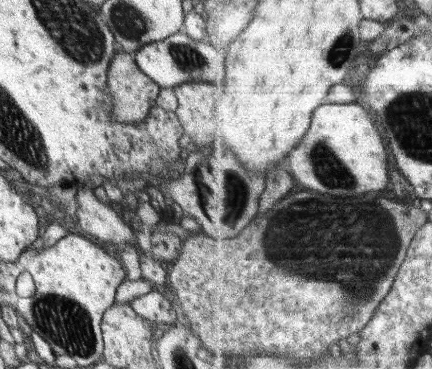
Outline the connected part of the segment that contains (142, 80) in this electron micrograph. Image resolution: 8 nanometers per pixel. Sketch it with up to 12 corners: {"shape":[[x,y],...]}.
{"shape":[[117,51],[107,87],[110,116],[134,124],[156,107],[160,85],[133,54]]}

